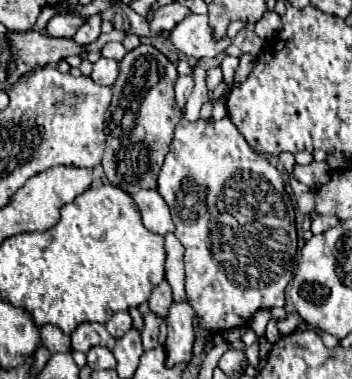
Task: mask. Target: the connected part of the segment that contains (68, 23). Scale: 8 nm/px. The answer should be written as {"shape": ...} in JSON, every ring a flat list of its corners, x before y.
{"shape":[[54,16,50,18,46,32,48,36,56,36,56,38,72,38,82,24,84,24,84,18,80,16]]}

